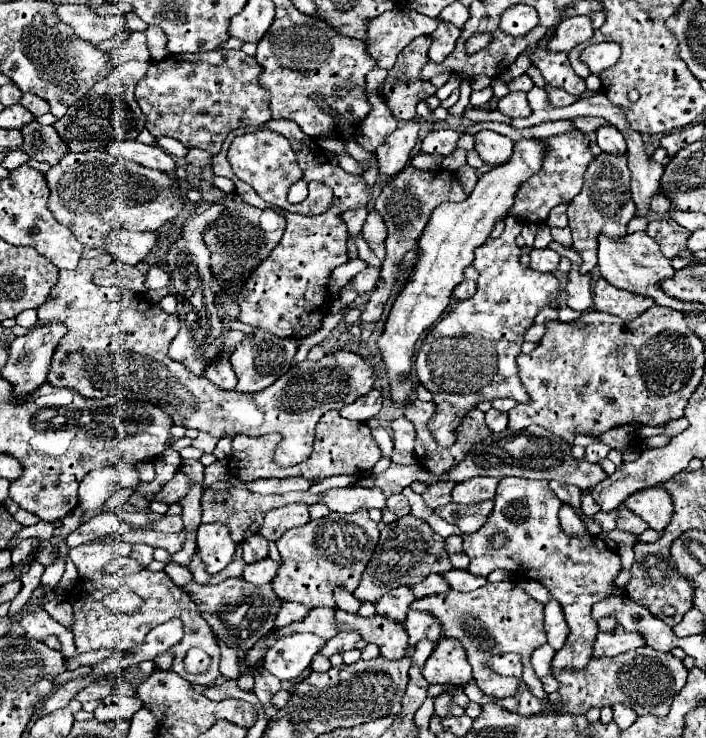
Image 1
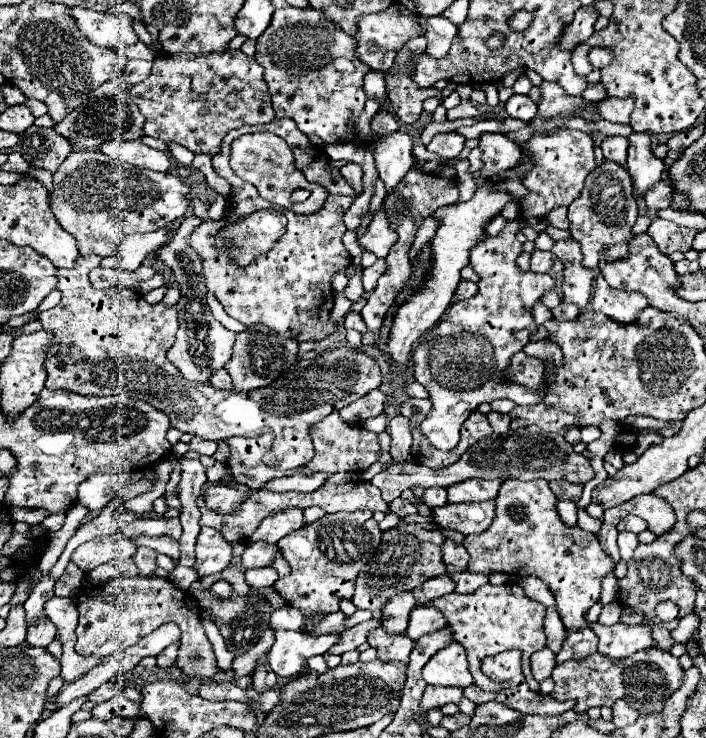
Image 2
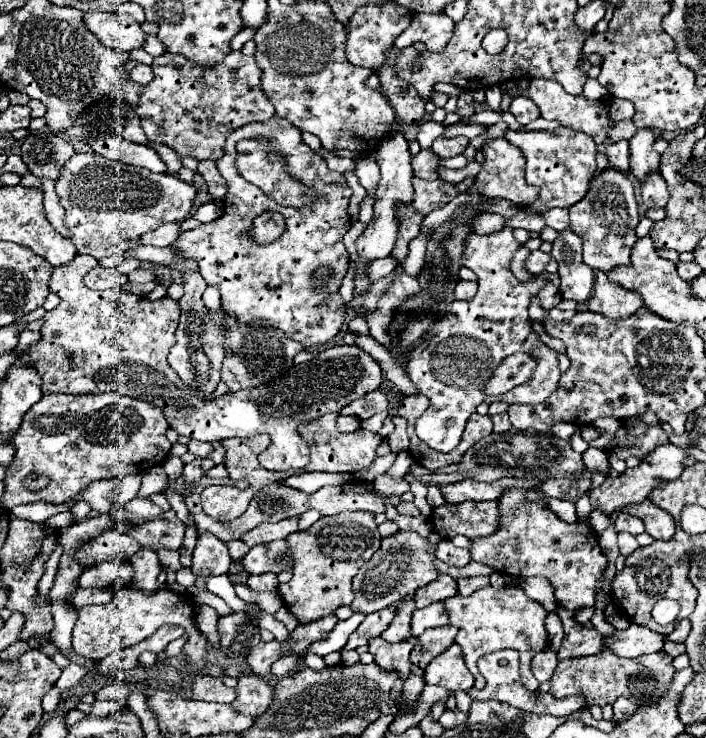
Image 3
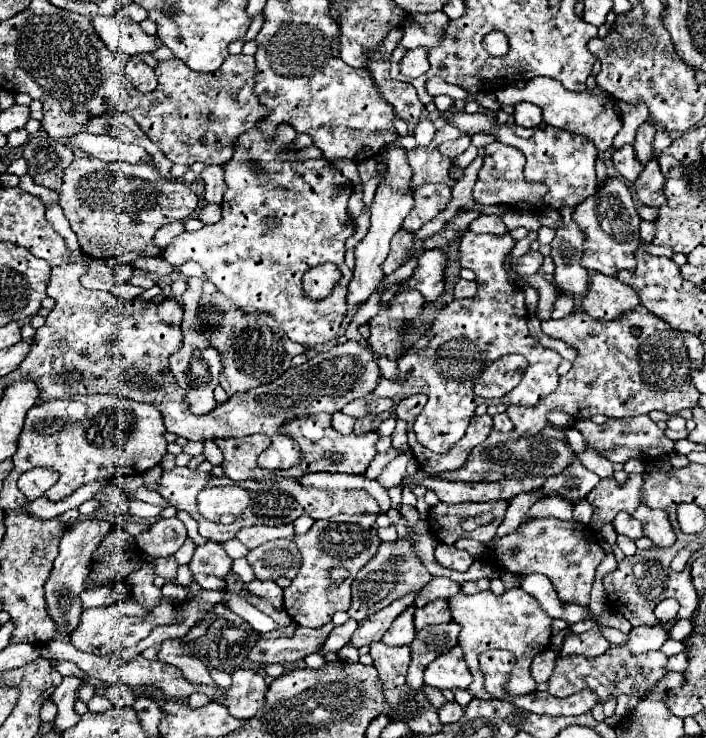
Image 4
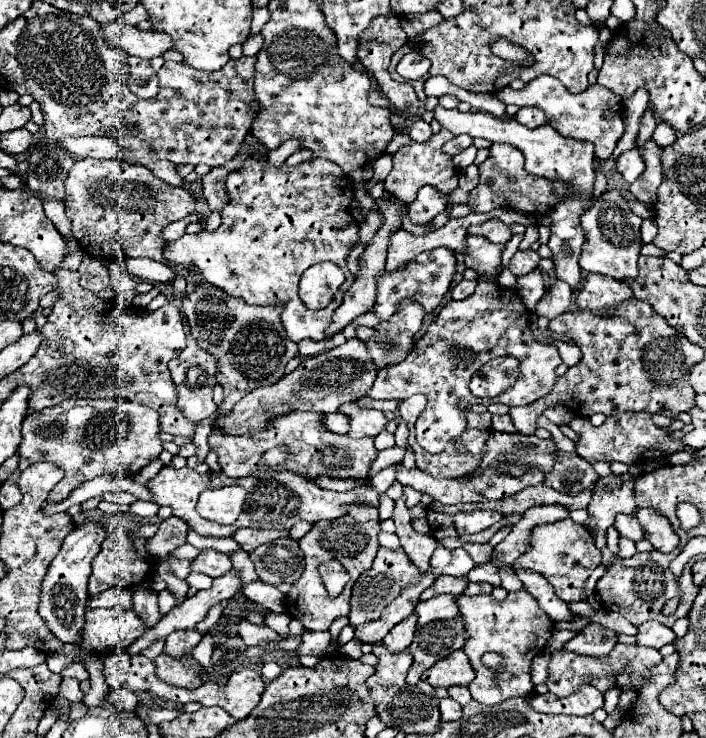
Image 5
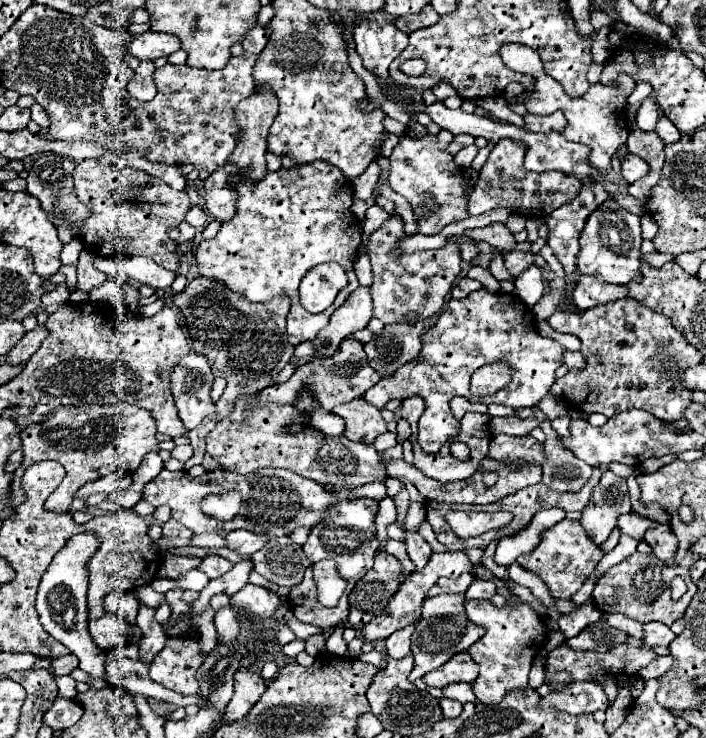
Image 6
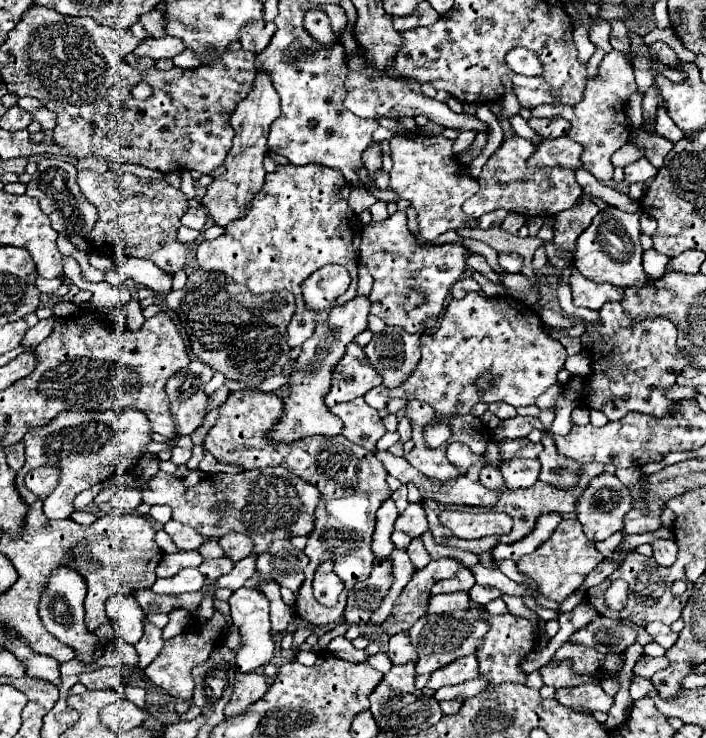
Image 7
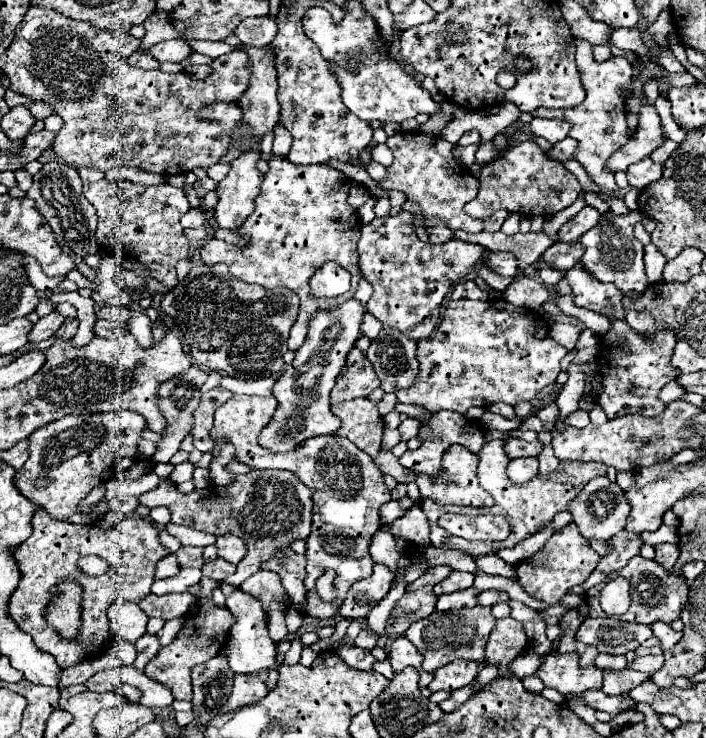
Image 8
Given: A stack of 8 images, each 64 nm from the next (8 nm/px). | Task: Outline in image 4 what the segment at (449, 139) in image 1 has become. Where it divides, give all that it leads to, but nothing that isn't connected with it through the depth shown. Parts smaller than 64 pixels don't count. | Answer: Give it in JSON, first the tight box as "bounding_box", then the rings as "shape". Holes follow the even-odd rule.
{"bounding_box":[438,136,470,158],"shape":[[[460,136],[458,140],[442,142],[442,144],[438,146],[438,150],[440,150],[440,154],[444,154],[444,156],[448,156],[448,158],[456,158],[456,156],[460,156],[468,146],[470,146],[470,136]]]}

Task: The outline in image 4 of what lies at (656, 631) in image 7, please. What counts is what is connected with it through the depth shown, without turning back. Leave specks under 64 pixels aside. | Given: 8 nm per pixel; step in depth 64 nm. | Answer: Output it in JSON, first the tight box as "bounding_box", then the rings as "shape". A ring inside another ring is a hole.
{"bounding_box":[626,626,668,654],"shape":[[[636,626],[630,630],[628,640],[626,640],[626,648],[632,654],[644,654],[644,652],[652,652],[652,650],[660,650],[660,646],[668,640],[668,632],[662,626]]]}

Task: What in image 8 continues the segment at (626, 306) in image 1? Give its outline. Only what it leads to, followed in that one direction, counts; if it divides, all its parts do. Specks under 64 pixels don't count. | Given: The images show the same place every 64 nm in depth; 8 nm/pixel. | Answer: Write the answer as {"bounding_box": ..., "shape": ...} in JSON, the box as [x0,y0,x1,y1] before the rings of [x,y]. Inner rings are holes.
{"bounding_box":[566,264,624,318],"shape":[[[576,264],[572,270],[566,272],[566,280],[574,292],[574,304],[594,310],[598,314],[608,314],[610,310],[616,312],[616,316],[624,318],[622,310],[622,292],[612,284],[600,284],[598,280],[592,280],[580,264]]]}

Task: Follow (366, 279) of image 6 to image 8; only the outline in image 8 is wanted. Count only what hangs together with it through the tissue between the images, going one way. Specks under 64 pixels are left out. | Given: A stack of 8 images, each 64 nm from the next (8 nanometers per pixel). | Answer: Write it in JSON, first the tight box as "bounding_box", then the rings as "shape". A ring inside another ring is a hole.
{"bounding_box":[354,278,372,304],"shape":[[[362,278],[362,280],[360,280],[360,284],[358,284],[358,290],[356,290],[354,298],[356,298],[356,300],[360,300],[362,304],[366,304],[370,296],[372,296],[372,284],[370,284],[366,278]]]}

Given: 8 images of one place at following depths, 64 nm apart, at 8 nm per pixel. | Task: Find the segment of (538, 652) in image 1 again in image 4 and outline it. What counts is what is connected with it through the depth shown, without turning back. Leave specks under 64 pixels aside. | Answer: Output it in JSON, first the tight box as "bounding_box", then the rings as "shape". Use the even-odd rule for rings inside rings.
{"bounding_box":[532,648,558,682],"shape":[[[546,648],[544,652],[540,652],[532,660],[532,676],[534,676],[536,682],[548,682],[548,678],[552,676],[556,658],[558,658],[558,654],[552,648]]]}

